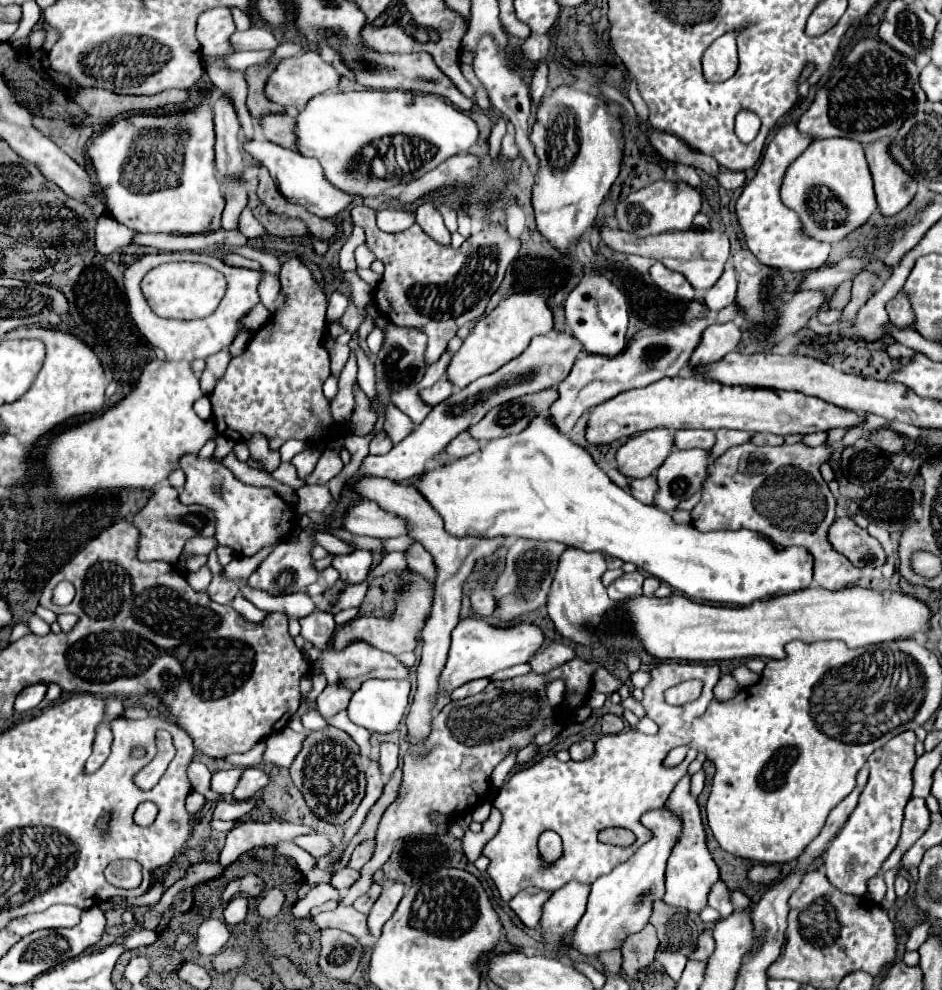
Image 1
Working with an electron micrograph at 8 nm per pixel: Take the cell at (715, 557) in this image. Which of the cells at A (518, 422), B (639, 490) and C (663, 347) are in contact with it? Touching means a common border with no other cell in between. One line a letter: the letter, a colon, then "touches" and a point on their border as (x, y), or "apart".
A: touches (518, 432)
B: touches (638, 498)
C: touches (555, 426)

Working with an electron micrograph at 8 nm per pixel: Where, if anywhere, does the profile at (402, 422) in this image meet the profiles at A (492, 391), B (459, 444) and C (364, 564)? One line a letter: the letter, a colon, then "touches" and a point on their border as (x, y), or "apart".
A: touches (406, 436)
B: apart
C: apart

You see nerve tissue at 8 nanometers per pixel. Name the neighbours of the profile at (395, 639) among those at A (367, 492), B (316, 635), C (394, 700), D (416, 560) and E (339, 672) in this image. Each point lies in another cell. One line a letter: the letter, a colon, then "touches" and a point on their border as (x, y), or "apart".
A: touches (430, 610)
B: touches (333, 637)
C: apart
D: touches (420, 575)
E: touches (368, 643)

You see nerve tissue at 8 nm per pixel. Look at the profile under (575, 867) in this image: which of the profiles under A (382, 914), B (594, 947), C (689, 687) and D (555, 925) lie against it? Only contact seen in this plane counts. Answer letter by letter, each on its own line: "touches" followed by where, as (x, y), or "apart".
A: apart
B: touches (621, 863)
C: touches (682, 704)
D: touches (572, 880)

